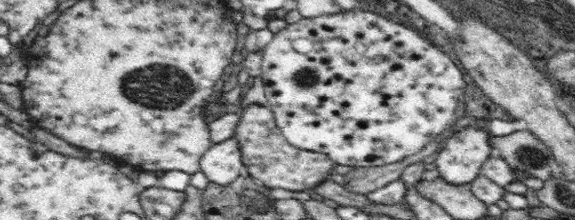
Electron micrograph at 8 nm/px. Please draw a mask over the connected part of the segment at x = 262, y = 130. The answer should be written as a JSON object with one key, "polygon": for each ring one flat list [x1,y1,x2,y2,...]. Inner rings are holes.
{"polygon":[[251,104,239,113,240,119,234,129,233,137,239,143,241,150,242,162,249,169,250,176,259,180,263,187,281,188,292,192,311,192,312,188,317,188,325,180,329,180,330,175,334,174,333,165,325,154,302,151,289,144,289,141,281,134,279,127,276,125,273,111,267,106]]}

